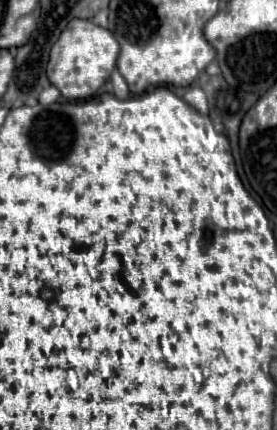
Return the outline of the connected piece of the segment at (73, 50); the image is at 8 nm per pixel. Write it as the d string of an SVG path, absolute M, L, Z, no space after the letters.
M73 19L63 29L63 35L57 39L55 47L51 47L47 77L63 97L89 99L109 79L111 71L115 69L117 55L119 55L119 43L109 29L99 27L87 19Z

